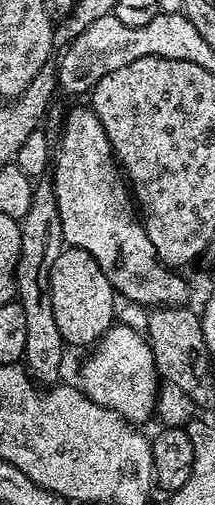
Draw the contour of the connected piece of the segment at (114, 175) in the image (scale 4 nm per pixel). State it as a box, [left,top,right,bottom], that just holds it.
[53,106,187,306]

